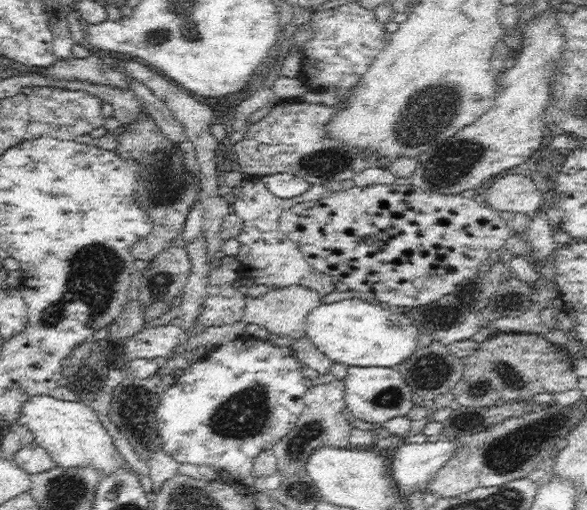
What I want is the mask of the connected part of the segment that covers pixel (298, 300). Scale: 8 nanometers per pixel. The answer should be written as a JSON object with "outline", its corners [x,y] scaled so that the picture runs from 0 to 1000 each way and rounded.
{"outline":[[[509,559],[458,567],[451,578],[434,582],[434,586],[421,582],[412,629],[450,641],[460,655],[509,665],[521,657],[526,612],[547,598],[549,586],[547,575]]]}

